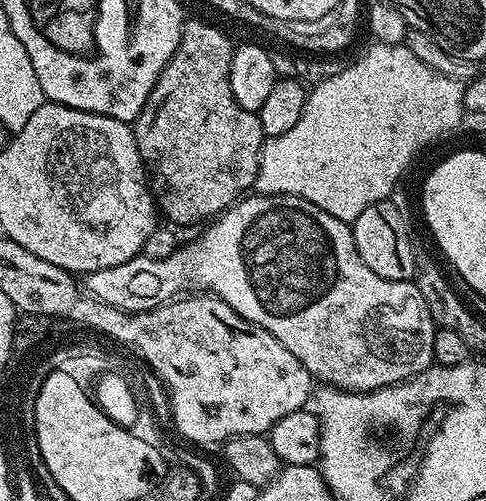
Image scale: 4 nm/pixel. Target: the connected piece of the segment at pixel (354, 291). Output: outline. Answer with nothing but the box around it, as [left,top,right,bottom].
[86,194,437,392]

